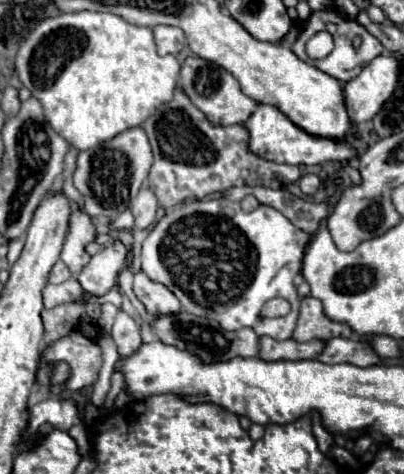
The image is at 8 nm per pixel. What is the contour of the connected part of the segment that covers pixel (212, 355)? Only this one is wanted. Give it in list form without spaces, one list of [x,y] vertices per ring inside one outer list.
[[[179,311],[175,315],[157,315],[149,319],[157,339],[165,345],[173,345],[181,351],[189,351],[197,355],[203,363],[219,363],[219,361],[229,361],[235,357],[257,357],[259,347],[257,347],[257,335],[253,329],[239,329],[239,331],[225,331],[221,329],[213,319],[197,317],[187,311]]]

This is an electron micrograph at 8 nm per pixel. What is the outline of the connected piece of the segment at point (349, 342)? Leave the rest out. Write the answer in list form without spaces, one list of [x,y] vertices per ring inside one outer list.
[[[329,339],[325,341],[323,351],[317,355],[321,363],[351,363],[357,367],[369,367],[379,363],[379,357],[357,339]]]

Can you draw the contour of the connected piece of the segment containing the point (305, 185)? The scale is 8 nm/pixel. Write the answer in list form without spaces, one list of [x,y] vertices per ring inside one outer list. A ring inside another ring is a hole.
[[[303,175],[299,179],[299,187],[305,195],[315,195],[317,189],[321,187],[321,179],[319,179],[319,175]]]

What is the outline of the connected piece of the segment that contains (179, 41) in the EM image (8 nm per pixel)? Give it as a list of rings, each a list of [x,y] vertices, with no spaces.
[[[157,25],[153,29],[155,33],[155,43],[157,43],[157,53],[159,55],[179,55],[179,51],[185,47],[187,39],[185,33],[179,27],[169,27],[169,25]]]

